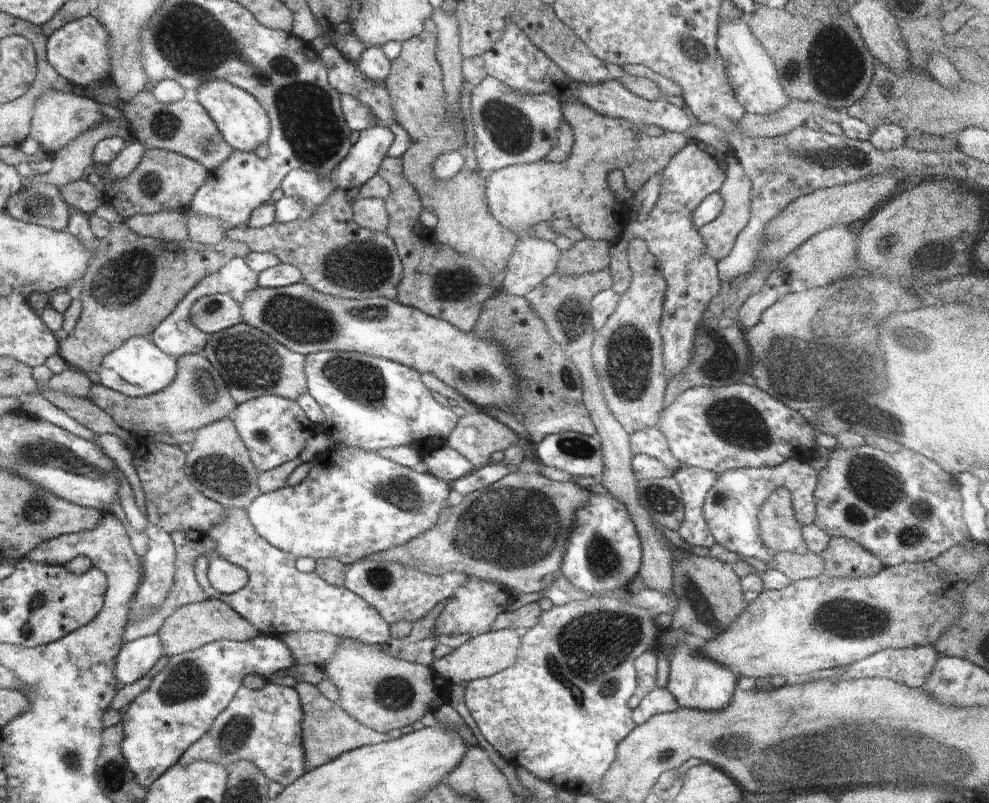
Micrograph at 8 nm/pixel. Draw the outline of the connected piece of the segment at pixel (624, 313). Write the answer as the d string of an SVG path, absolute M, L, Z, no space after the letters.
M643 239L627 242L627 260L631 271L631 282L628 289L620 295L619 303L606 320L600 332L596 332L591 347L591 364L597 375L597 382L611 416L632 435L639 431L653 428L659 420L658 414L663 410L662 396L665 396L666 380L662 376L662 338L660 338L662 306L665 298L665 279L660 265L650 255Z

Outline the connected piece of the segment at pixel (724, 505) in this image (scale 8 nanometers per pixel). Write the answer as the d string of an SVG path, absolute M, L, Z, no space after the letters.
M789 459L774 467L730 469L718 475L717 482L708 490L703 503L703 516L716 543L743 557L752 558L755 565L767 567L775 556L772 548L769 548L761 538L759 530L758 514L762 504L780 488L784 488L791 495L793 510L798 522L802 525L810 525L815 520L815 497L813 493L818 486L819 473L807 464L807 460Z

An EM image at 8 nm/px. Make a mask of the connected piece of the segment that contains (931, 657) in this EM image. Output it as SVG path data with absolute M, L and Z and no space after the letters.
M916 646L906 650L884 650L870 658L864 658L852 666L847 665L838 672L836 682L856 680L862 676L884 676L906 684L910 688L918 688L926 682L926 676L934 662L938 660L938 652L932 646Z

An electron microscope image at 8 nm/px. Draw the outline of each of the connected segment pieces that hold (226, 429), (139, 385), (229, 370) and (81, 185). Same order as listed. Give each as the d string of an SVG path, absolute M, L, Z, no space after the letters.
M232 417L215 421L210 425L204 426L195 432L195 438L191 443L192 450L186 453L185 472L189 482L202 492L204 496L214 500L222 506L226 507L244 507L247 508L254 498L257 498L261 493L257 486L259 472L255 470L251 459L249 458L248 450L238 435Z
M135 335L106 355L99 368L99 385L128 397L146 397L167 388L176 377L177 362L158 349L150 338Z
M245 323L208 335L202 355L218 372L229 396L238 405L265 395L296 401L307 392L305 356L286 349L264 332Z
M79 179L62 188L62 199L70 207L90 216L104 204L104 194L100 187L93 186L89 181Z

